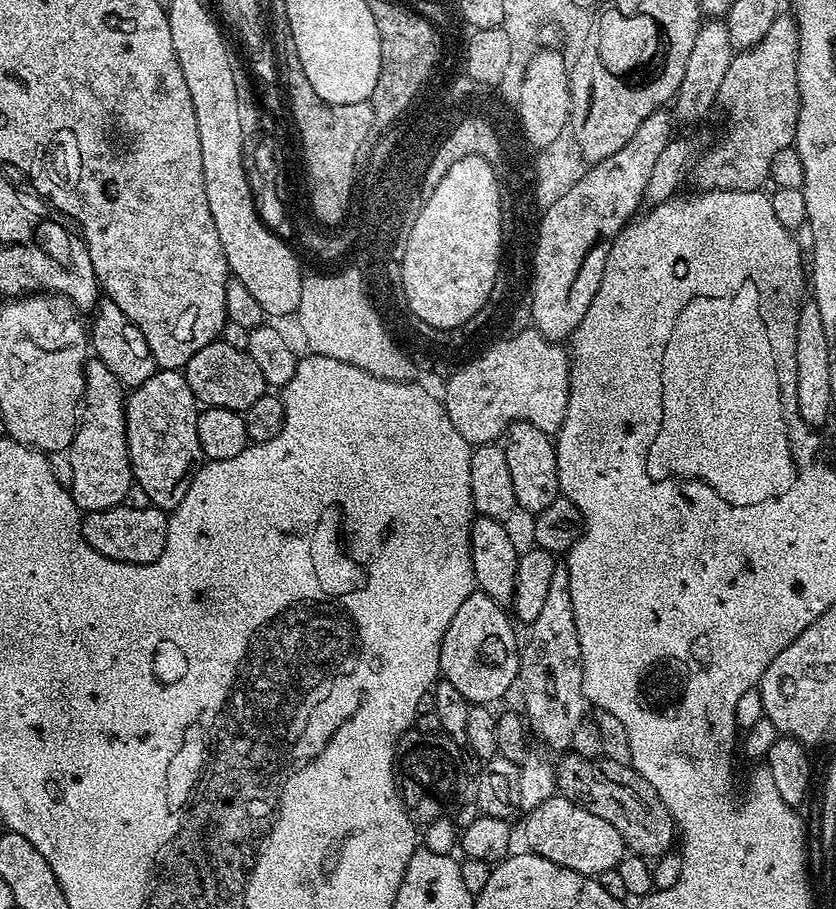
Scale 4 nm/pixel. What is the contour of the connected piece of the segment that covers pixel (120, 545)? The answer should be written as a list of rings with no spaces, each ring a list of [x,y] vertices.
[[[117,506],[89,512],[81,519],[80,532],[91,548],[117,564],[152,564],[166,546],[169,513],[162,508],[134,510]]]

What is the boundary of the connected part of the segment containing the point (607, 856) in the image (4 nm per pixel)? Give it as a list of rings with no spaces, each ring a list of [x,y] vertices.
[[[552,795],[548,801],[527,813],[526,820],[524,836],[528,839],[527,847],[559,868],[598,878],[602,870],[617,868],[626,854],[622,834],[618,834],[610,822],[598,818],[598,814],[590,814],[590,810],[582,810],[582,806],[562,795]]]

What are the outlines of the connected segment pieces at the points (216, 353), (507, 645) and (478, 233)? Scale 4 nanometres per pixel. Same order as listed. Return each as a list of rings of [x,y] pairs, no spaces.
[[[223,338],[211,340],[182,370],[194,398],[210,408],[225,408],[243,414],[258,398],[266,394],[266,385],[258,362],[250,358],[247,350],[230,346]]]
[[[474,590],[462,606],[450,618],[450,626],[446,626],[446,634],[442,638],[440,647],[440,676],[459,690],[462,698],[468,700],[472,706],[492,706],[495,700],[500,700],[508,691],[512,692],[516,683],[516,675],[519,674],[519,662],[521,645],[516,644],[516,632],[512,629],[513,621],[509,613],[494,598],[490,598],[485,592]]]
[[[467,156],[454,162],[454,166],[446,170],[446,178],[438,182],[422,214],[418,214],[409,241],[406,242],[401,268],[408,312],[416,315],[416,320],[421,325],[430,329],[461,327],[468,319],[474,317],[474,314],[478,314],[490,298],[492,289],[489,284],[492,284],[495,271],[499,240],[496,189],[498,186],[493,184],[492,172],[489,171],[487,163],[476,156]]]

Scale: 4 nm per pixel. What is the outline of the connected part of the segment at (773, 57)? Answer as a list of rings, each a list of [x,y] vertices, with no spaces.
[[[778,18],[766,34],[752,48],[733,55],[718,89],[716,104],[724,111],[724,124],[728,129],[690,165],[690,178],[700,192],[754,192],[763,189],[768,180],[770,161],[778,150],[793,147],[796,139],[796,114],[800,109],[800,96],[796,93],[796,55],[800,53],[800,39],[796,33],[795,19]]]

